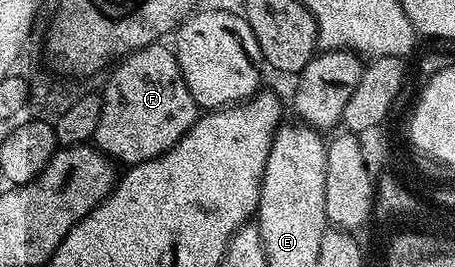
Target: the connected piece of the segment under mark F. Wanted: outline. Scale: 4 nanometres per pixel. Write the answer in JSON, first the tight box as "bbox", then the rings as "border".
{"bbox":[93,44,195,165],"border":[[[151,44],[122,57],[110,69],[111,77],[101,89],[103,109],[93,144],[116,165],[140,164],[165,154],[195,125],[195,99],[189,94],[189,86],[185,86],[174,51],[165,45]]]}

